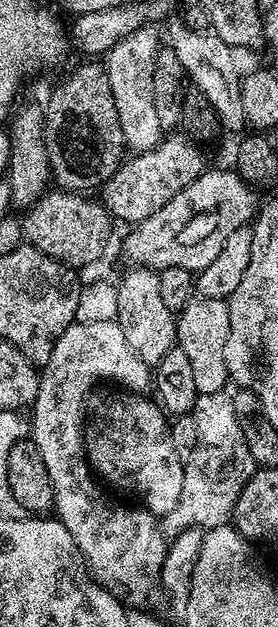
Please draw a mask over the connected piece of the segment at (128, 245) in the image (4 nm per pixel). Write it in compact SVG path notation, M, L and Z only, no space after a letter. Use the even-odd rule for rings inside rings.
M209 167L198 178L194 178L190 186L178 190L178 194L174 194L174 198L170 198L170 202L166 202L162 210L135 225L129 231L132 233L124 240L124 256L129 260L127 263L137 268L153 270L182 266L182 270L190 270L193 274L198 274L203 268L210 266L210 262L218 258L226 238L230 238L234 230L245 227L258 212L257 189L244 181L237 171L228 168Z

